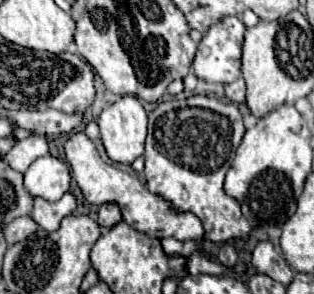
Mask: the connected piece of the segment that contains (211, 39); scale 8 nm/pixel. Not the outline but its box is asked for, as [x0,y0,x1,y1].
[194,16,246,84]

